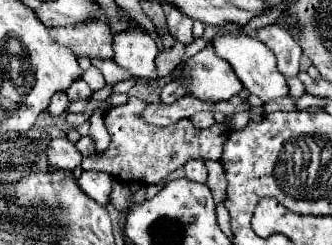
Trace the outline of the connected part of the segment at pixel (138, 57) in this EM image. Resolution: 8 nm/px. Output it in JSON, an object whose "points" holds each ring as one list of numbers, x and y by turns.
{"points":[[141,29,117,33,113,37,113,61,125,67,131,75,143,79,159,79,155,73,155,57,159,53,157,43]]}

